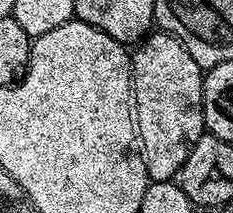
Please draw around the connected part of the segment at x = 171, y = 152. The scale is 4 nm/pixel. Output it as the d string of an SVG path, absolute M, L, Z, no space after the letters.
M153 31L132 50L131 84L141 158L150 182L173 181L191 147L206 132L203 115L203 70L169 33Z

